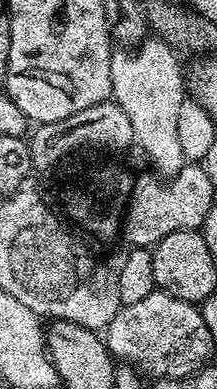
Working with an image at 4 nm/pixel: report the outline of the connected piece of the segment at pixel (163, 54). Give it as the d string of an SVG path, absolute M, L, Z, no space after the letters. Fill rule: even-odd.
M158 39L144 40L134 51L111 54L111 97L129 119L137 149L156 165L163 179L177 175L185 163L177 139L177 115L185 100L185 73L179 70L178 59L176 50Z

